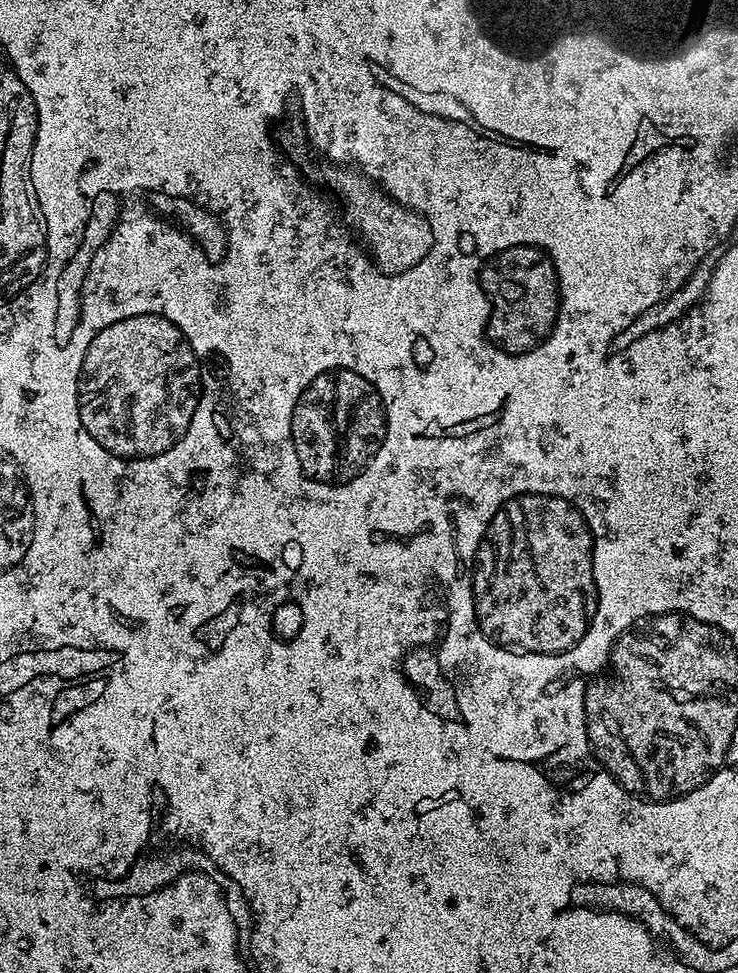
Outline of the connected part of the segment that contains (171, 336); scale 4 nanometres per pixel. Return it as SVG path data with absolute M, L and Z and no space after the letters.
M138 314L130 318L122 318L106 330L98 330L86 346L86 358L82 358L82 368L76 368L78 382L72 397L76 400L76 420L80 420L80 432L104 452L104 456L112 456L112 460L120 460L120 464L144 464L144 460L160 460L160 456L168 456L168 452L176 452L184 440L188 440L188 432L192 432L192 424L196 424L196 412L200 412L200 404L204 404L204 392L208 392L208 380L204 380L204 356L196 352L196 344L192 344L192 336L182 331L170 318L162 318L162 314Z

